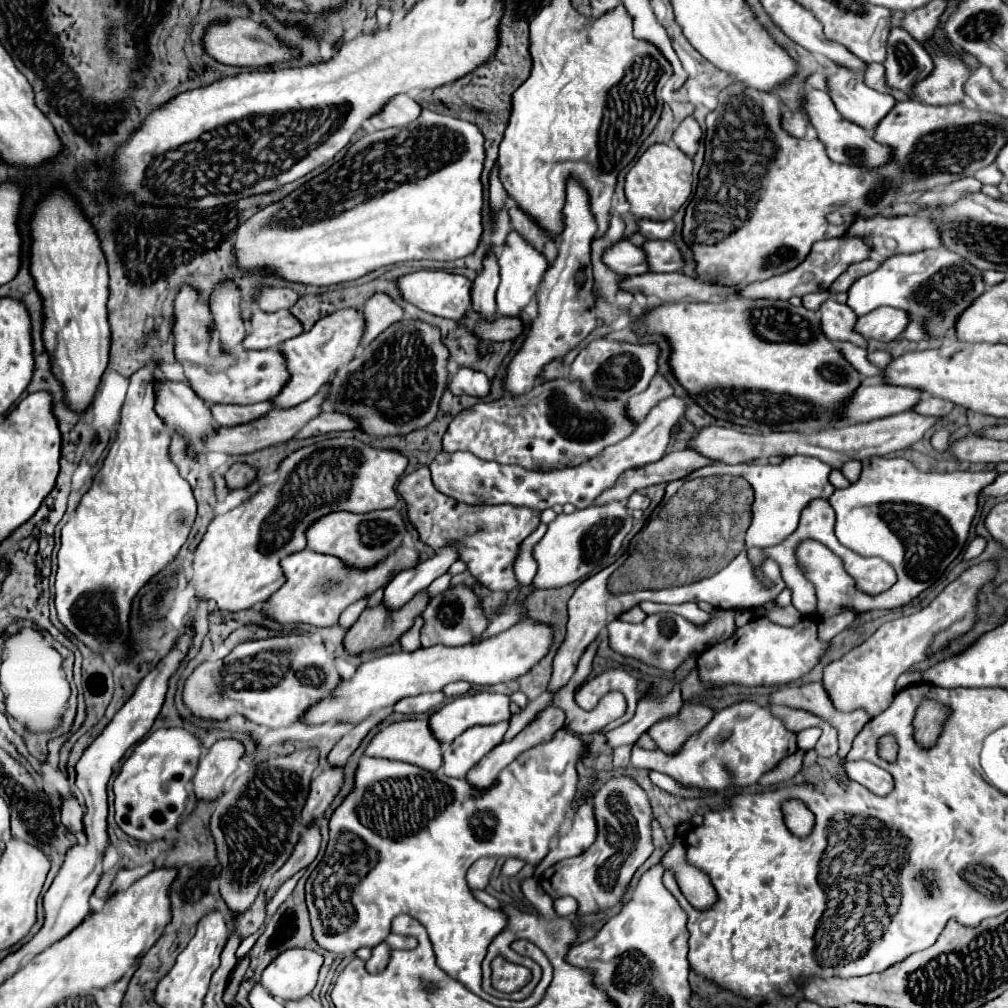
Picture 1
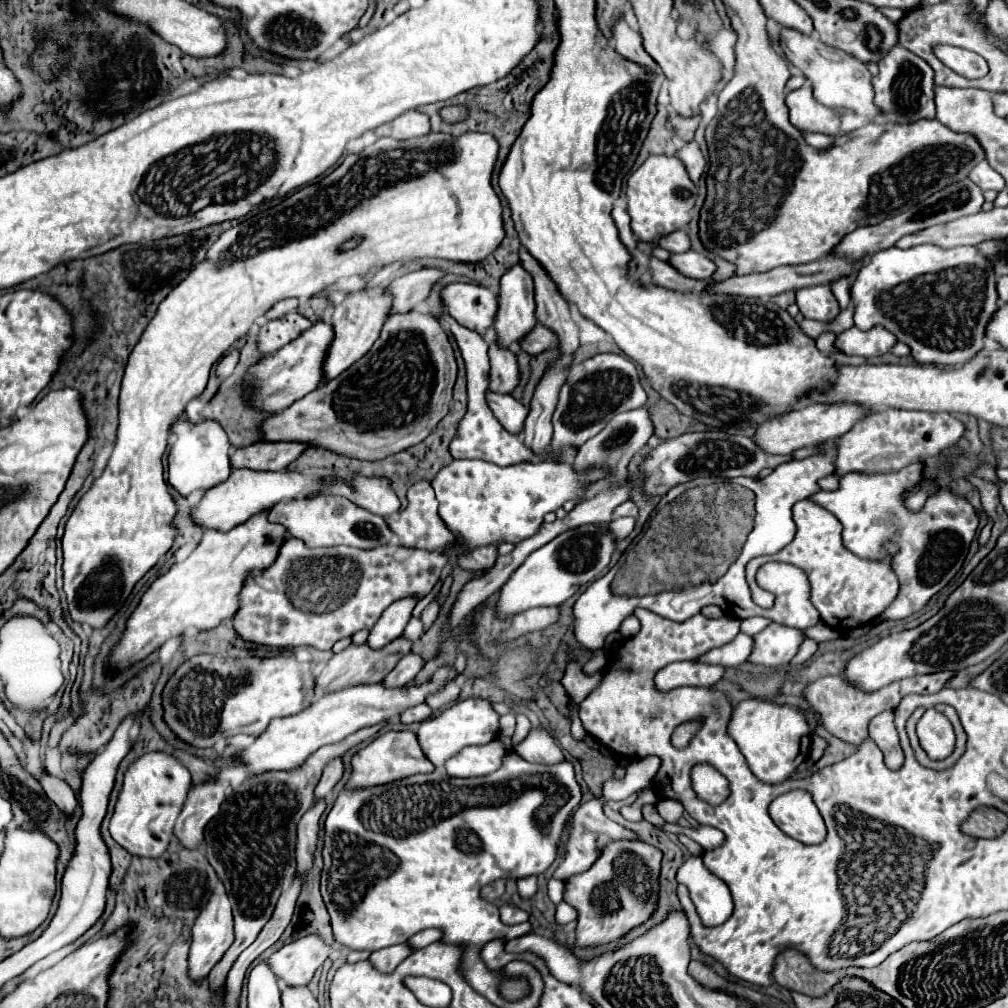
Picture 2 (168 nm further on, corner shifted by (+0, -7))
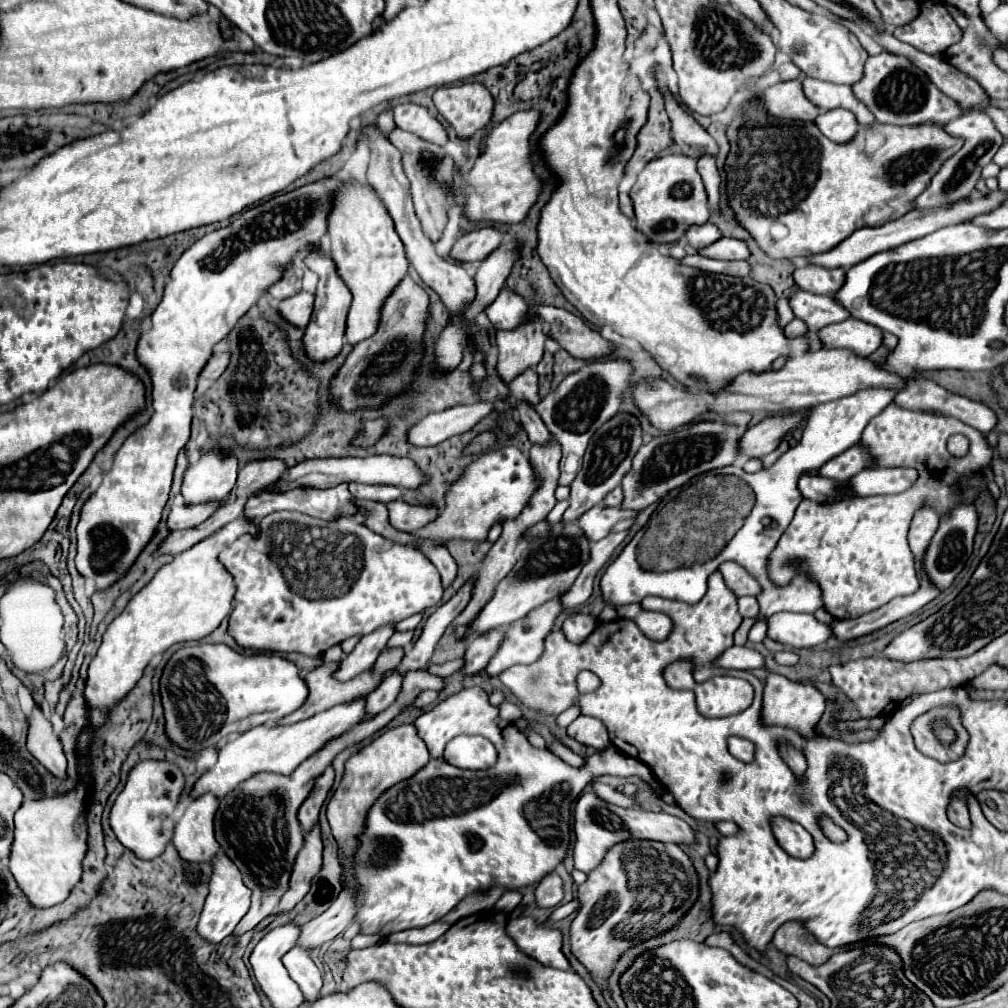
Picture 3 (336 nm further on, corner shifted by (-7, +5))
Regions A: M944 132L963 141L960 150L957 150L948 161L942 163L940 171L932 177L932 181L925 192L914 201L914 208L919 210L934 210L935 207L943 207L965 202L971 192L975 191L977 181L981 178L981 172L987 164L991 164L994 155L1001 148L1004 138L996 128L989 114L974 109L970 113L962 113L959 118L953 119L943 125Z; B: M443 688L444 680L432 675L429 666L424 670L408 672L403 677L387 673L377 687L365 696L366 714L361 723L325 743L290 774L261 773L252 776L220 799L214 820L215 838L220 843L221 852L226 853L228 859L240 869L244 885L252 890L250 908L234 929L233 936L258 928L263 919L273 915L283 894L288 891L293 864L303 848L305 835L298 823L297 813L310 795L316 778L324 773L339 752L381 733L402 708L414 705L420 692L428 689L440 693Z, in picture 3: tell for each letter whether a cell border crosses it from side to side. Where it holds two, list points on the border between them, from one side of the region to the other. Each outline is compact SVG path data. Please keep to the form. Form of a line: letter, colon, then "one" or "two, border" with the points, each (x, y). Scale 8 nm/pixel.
A: one
B: two, border (403, 677), (395, 700), (383, 711), (368, 721), (361, 723)

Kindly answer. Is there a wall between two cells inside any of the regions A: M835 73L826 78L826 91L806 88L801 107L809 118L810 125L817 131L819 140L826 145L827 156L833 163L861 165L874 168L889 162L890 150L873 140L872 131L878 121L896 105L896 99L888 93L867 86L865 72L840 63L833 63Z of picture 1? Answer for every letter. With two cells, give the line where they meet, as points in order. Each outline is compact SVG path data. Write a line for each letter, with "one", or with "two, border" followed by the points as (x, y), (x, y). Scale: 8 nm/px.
A: two, border (826, 91), (834, 107), (842, 115), (871, 132)

